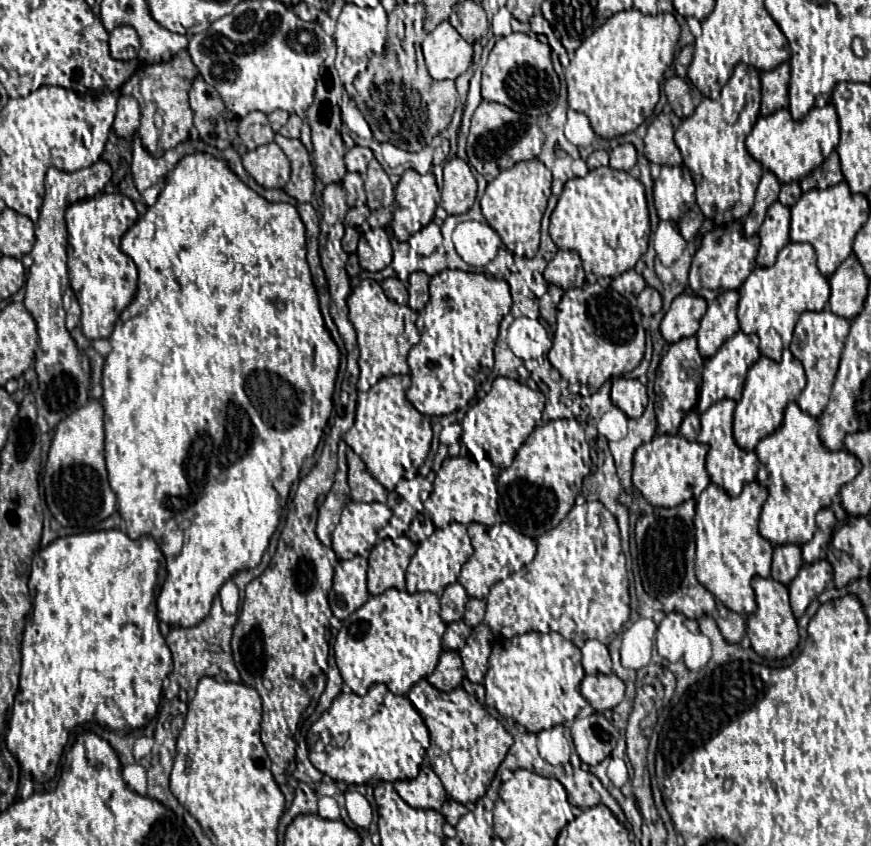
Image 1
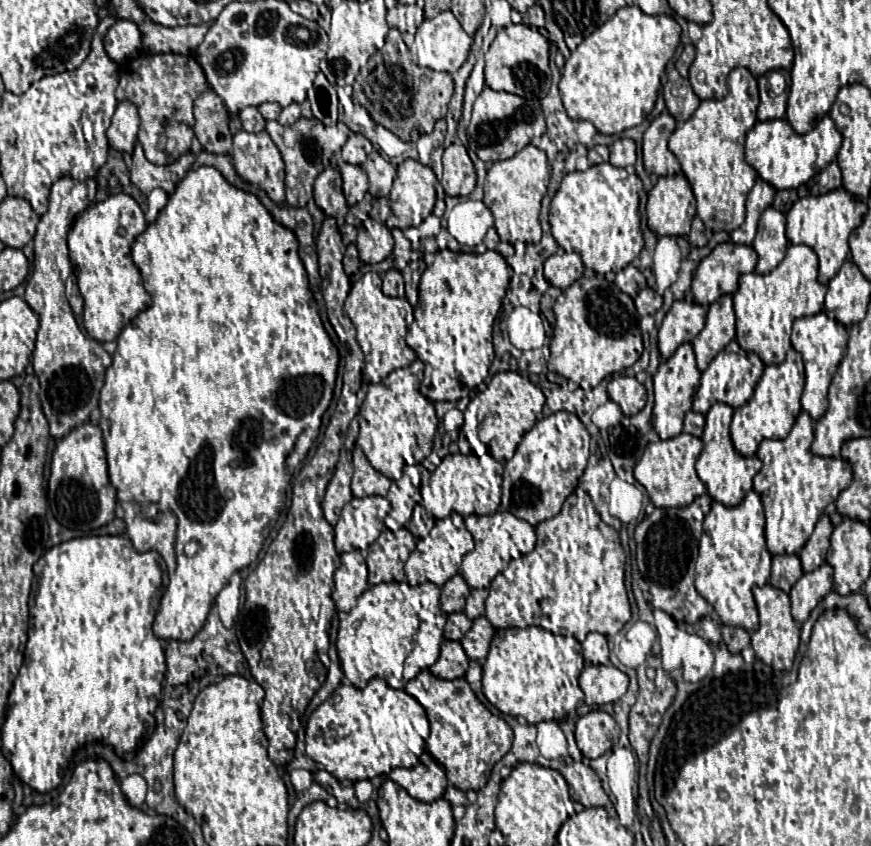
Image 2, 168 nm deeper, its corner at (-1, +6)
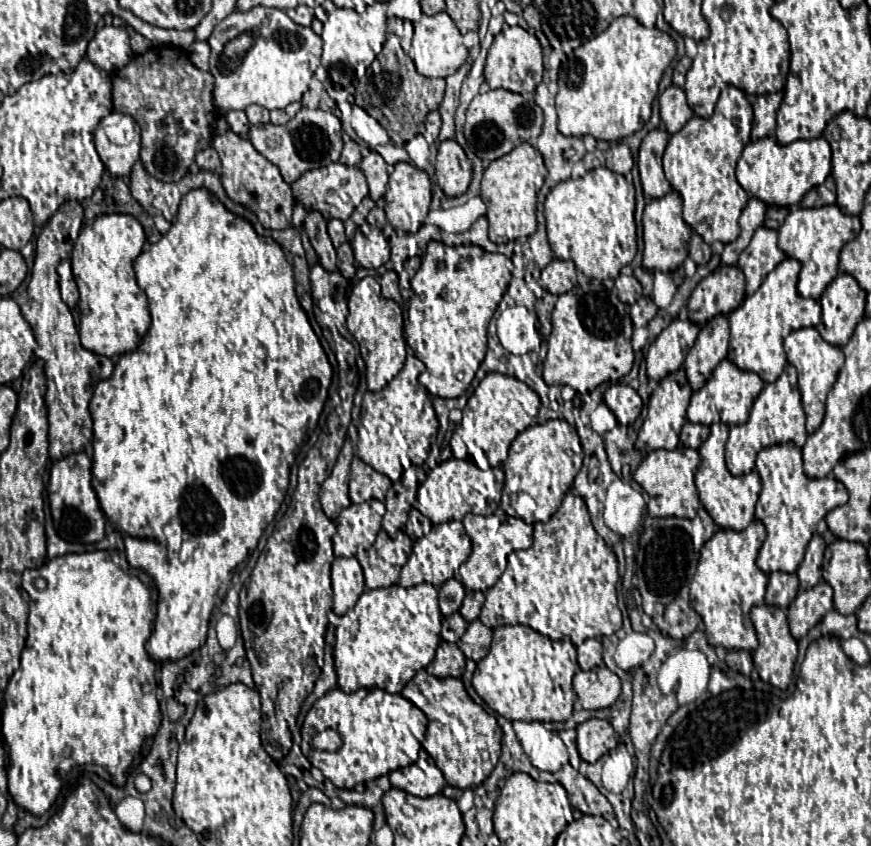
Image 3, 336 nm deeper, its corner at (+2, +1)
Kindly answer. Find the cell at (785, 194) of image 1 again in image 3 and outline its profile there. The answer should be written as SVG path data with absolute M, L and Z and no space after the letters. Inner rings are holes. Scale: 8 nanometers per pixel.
M769 207L767 213L765 213L765 227L777 231L783 225L783 221L785 221L787 211L789 209L785 209L785 207Z

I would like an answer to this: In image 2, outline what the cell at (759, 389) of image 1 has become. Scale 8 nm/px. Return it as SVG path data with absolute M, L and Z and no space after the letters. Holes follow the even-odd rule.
M790 348L782 364L770 364L764 368L752 398L734 410L730 426L734 448L744 456L752 456L764 438L786 438L794 420L802 410L800 406L802 388L804 388L804 362L802 356L794 348Z

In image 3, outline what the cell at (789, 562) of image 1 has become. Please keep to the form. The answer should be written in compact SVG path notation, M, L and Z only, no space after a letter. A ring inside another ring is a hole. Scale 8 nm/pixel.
M775 571L775 573L769 575L765 603L767 603L767 605L773 605L773 607L787 609L789 603L791 603L791 601L795 599L795 595L797 595L797 587L799 587L797 575L789 575L789 573Z

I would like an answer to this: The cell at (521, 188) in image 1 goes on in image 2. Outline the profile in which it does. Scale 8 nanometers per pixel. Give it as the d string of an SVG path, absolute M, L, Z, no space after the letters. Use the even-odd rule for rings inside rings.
M528 144L516 156L502 162L494 162L490 166L486 182L484 182L484 204L490 208L494 216L494 228L502 242L508 242L508 244L540 242L542 230L540 230L538 214L540 214L540 202L550 182L550 174L552 174L552 168L546 160L546 154L532 144Z

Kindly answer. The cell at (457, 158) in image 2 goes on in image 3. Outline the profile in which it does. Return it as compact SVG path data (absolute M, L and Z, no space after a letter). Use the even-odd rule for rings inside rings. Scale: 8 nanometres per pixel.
M455 139L441 141L435 161L435 175L447 197L457 197L467 191L473 175L473 165Z

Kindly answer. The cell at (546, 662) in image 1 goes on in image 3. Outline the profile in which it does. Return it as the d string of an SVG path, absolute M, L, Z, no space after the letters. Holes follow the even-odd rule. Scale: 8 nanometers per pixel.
M505 625L493 629L491 649L477 663L473 673L473 687L493 711L507 717L509 721L567 721L577 699L571 685L577 667L576 646L570 641L552 641L527 625Z

